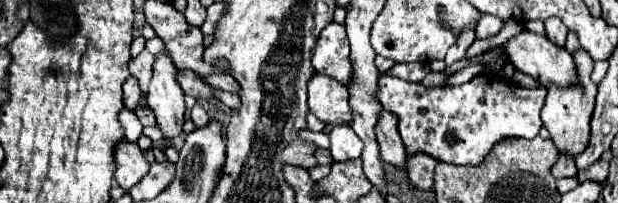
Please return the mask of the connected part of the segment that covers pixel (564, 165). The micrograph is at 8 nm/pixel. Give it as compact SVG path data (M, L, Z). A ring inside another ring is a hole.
M559 155L559 161L553 165L551 173L553 173L555 179L561 179L561 177L575 177L575 175L577 175L575 159L573 159L573 157L567 157L567 155Z

